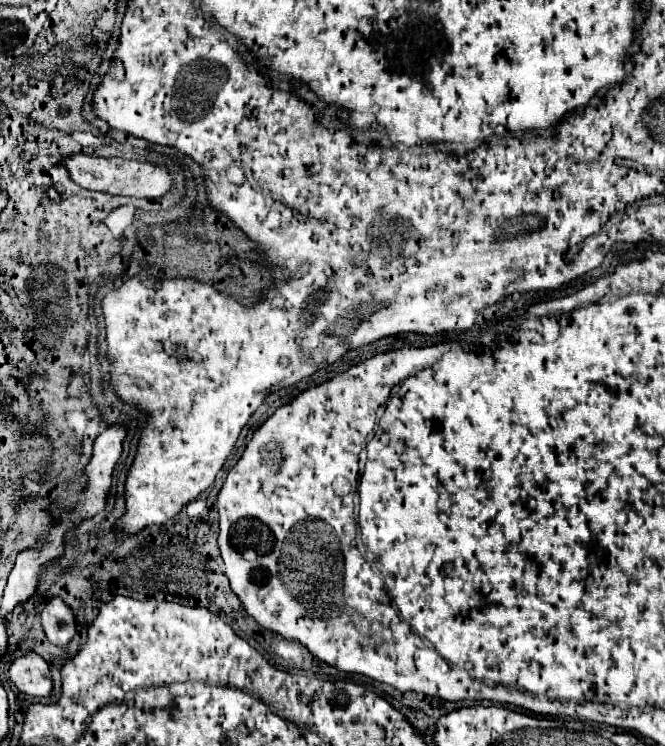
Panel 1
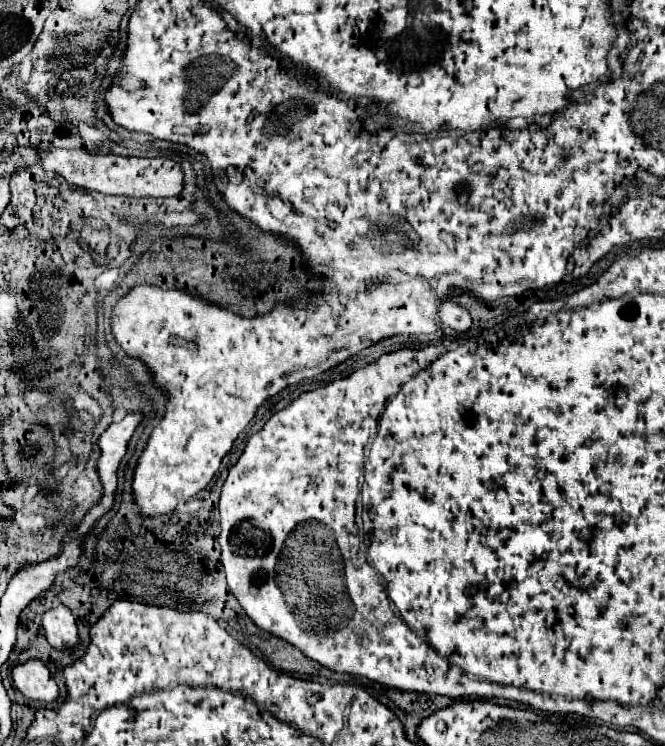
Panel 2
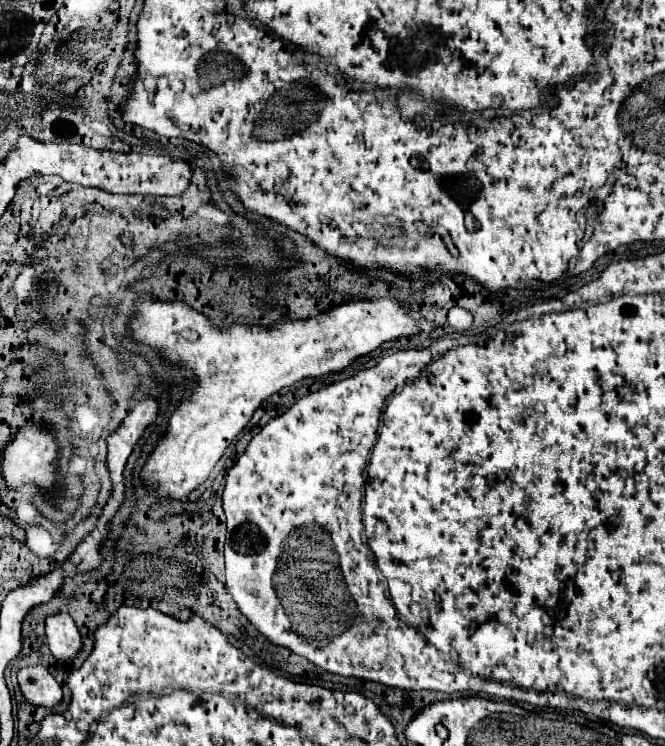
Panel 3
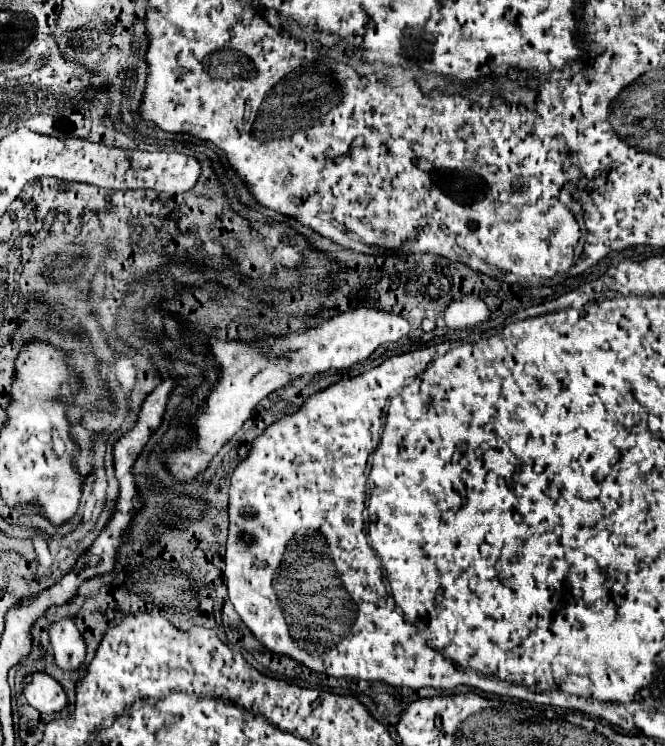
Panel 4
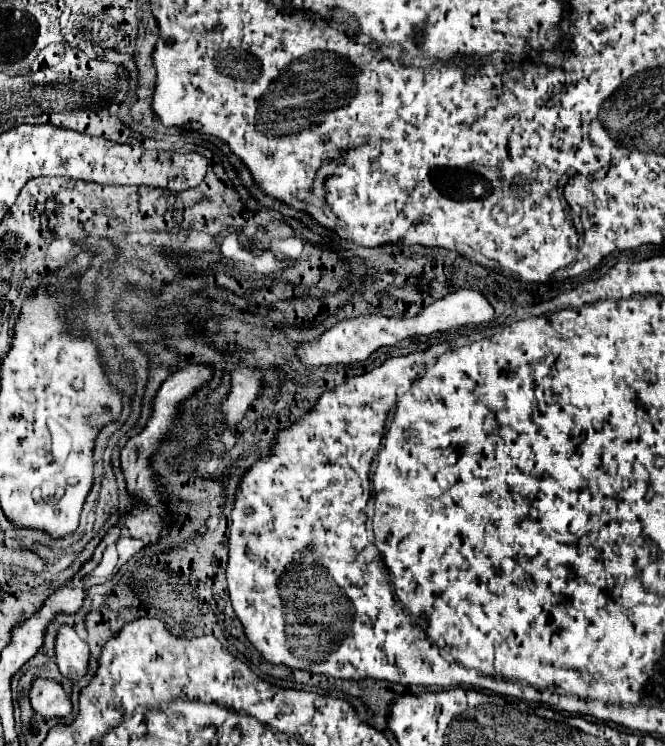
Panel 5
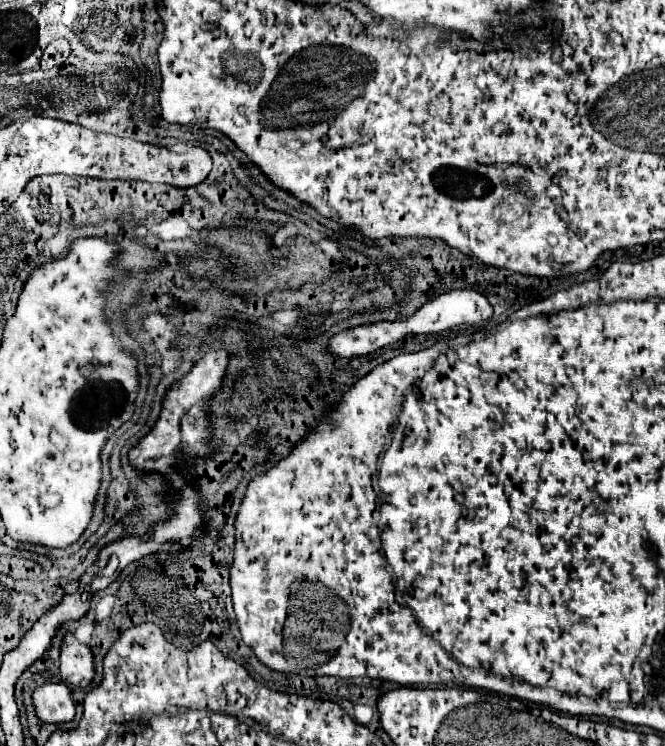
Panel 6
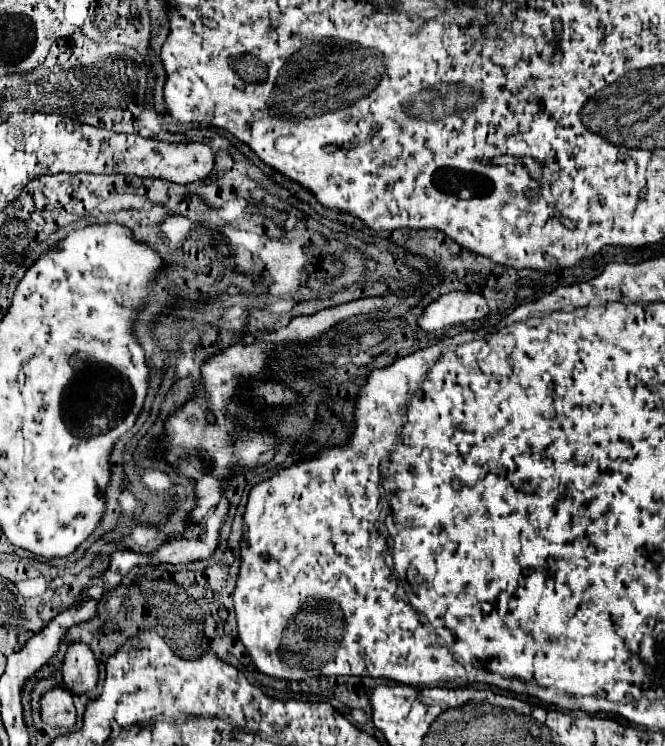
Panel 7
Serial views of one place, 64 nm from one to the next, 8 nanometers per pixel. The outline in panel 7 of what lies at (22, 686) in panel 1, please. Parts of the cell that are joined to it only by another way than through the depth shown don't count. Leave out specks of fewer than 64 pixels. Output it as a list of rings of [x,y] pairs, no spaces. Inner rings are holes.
[[[52,688],[40,700],[42,720],[52,728],[72,728],[76,724],[76,708],[72,694],[64,688]]]

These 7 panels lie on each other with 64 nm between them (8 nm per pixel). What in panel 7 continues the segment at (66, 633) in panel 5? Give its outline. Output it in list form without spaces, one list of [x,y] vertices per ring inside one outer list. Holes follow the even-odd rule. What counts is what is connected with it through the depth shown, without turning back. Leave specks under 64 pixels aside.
[[[72,644],[62,666],[64,684],[72,694],[90,694],[98,684],[98,664],[86,644]]]

